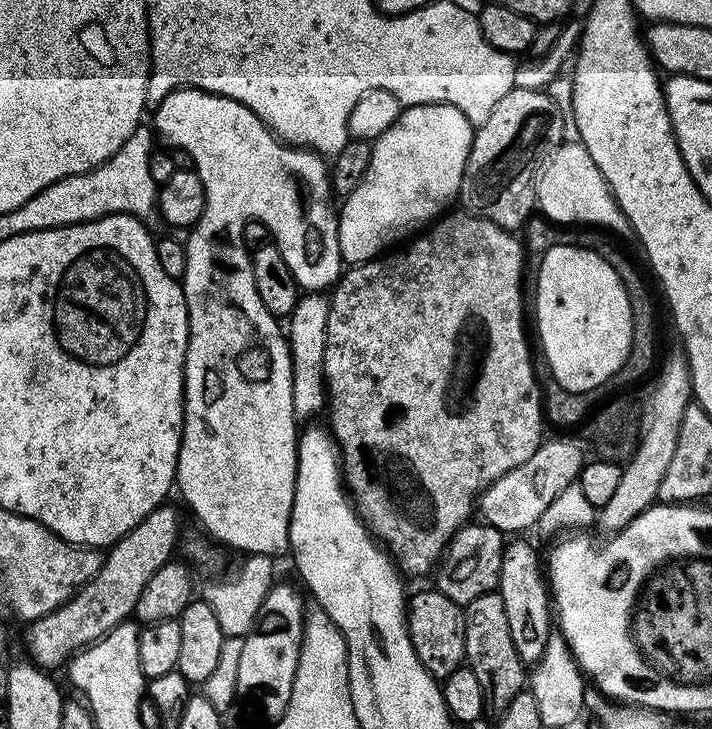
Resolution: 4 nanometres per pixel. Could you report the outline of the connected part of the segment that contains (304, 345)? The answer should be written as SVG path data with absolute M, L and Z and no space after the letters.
M324 294L301 295L286 324L288 346L292 353L293 413L300 422L308 422L304 420L318 415L320 411L323 413L326 408L324 359L326 358L328 302L329 297Z

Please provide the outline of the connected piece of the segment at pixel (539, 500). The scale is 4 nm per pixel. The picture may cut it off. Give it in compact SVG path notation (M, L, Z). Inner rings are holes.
M545 439L538 450L522 466L514 466L510 474L502 474L478 497L478 516L481 521L505 534L524 534L527 528L535 529L554 498L570 483L578 480L586 455L572 440Z

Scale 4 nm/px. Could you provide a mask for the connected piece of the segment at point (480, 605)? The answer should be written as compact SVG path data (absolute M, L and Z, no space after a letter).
M499 591L487 592L474 602L463 605L466 626L466 664L477 676L478 685L489 709L503 710L510 706L514 694L525 691L526 666L518 658L514 638L510 638L510 626L506 622L506 606Z

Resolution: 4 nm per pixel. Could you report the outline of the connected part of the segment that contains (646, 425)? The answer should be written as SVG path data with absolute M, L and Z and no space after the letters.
M683 355L672 356L664 364L664 373L640 413L640 441L636 453L623 465L622 482L614 489L610 502L598 510L598 527L604 534L622 531L638 514L657 503L656 495L662 478L666 476L666 466L674 458L674 446L678 444L678 430L682 426L682 414L693 399L692 375L688 372L688 361Z

